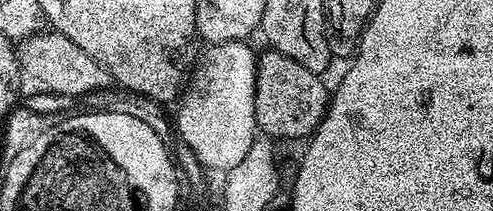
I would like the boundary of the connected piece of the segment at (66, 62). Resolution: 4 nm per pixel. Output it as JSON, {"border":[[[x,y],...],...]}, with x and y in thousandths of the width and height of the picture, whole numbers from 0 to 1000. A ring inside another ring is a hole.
{"border":[[[79,147],[53,190],[34,199],[32,256],[37,322],[55,346],[69,384],[79,384],[83,417],[101,441],[128,441],[156,469],[166,469],[172,441],[191,441],[197,422],[215,422],[227,403],[221,336],[187,261],[162,242],[146,185],[108,147]]]}

